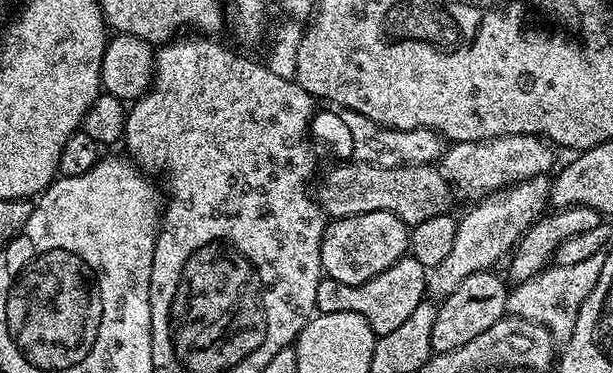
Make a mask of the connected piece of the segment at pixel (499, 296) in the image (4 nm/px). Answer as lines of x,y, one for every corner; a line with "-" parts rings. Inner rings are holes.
494,269
473,272
473,276
467,277
450,296
438,303
437,320
433,320
432,351
453,352
453,348
461,348
461,344
469,344
469,340
493,328
493,324
507,314
508,293
508,283

